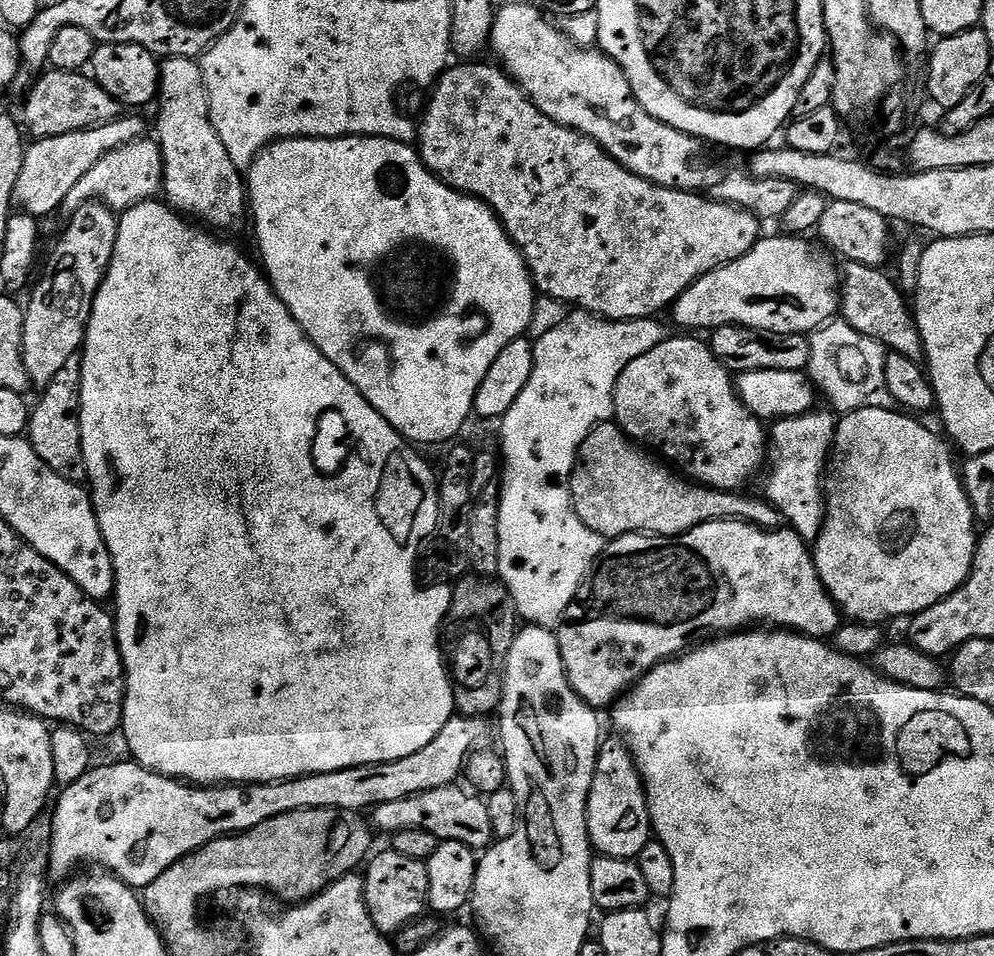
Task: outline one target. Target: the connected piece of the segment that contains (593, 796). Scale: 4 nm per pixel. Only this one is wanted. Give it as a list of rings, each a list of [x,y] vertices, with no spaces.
[[[619,738],[605,739],[596,759],[594,778],[586,806],[588,840],[599,855],[635,860],[642,846],[653,839],[652,819],[648,816],[648,799],[640,772],[632,760],[632,752]]]

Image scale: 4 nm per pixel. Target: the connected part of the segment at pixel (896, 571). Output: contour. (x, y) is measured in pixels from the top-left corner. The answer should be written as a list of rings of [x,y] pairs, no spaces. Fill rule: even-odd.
[[[862,408],[857,412],[845,412],[839,417],[835,436],[832,439],[832,451],[830,453],[830,459],[826,465],[826,471],[822,481],[824,490],[824,524],[821,525],[820,532],[819,534],[817,534],[814,541],[814,559],[816,562],[816,569],[818,570],[818,574],[820,575],[820,580],[822,583],[824,583],[824,589],[826,589],[829,595],[832,596],[832,600],[836,603],[837,608],[840,609],[841,613],[843,613],[843,615],[847,617],[849,621],[880,626],[883,625],[882,622],[887,618],[887,616],[904,616],[903,618],[911,618],[915,616],[917,612],[926,610],[930,606],[937,604],[938,601],[944,600],[950,594],[957,592],[957,590],[959,590],[962,585],[964,585],[965,578],[967,578],[967,576],[970,574],[972,563],[974,562],[974,558],[976,557],[976,546],[978,543],[978,531],[976,532],[976,528],[978,528],[978,524],[973,517],[972,506],[968,501],[961,477],[958,475],[957,469],[956,472],[954,469],[952,469],[952,456],[950,453],[948,453],[949,445],[945,443],[943,439],[941,439],[942,441],[940,441],[940,438],[941,437],[937,435],[937,433],[931,432],[930,429],[927,429],[923,422],[917,419],[915,415],[905,414],[903,411],[893,410],[891,408]]]

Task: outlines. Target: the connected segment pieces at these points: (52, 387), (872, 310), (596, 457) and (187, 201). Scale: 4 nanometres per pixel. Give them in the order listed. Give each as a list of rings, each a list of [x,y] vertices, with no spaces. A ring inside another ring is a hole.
[[[74,355],[58,370],[58,375],[42,390],[41,398],[31,409],[26,439],[32,449],[58,474],[67,480],[87,481],[88,468],[82,454],[82,430],[80,429],[80,391],[82,390],[81,357]]]
[[[847,262],[842,268],[839,281],[840,307],[842,320],[884,345],[888,352],[906,354],[906,358],[923,361],[924,343],[916,325],[916,317],[909,301],[891,275],[884,268],[862,266],[862,262]]]
[[[615,422],[599,424],[582,442],[580,453],[576,455],[576,464],[572,467],[570,487],[572,503],[582,506],[582,519],[586,526],[590,526],[590,530],[605,538],[633,534],[680,536],[683,532],[711,520],[737,520],[765,528],[768,532],[775,529],[772,525],[772,512],[775,507],[767,499],[759,495],[743,496],[743,491],[740,490],[717,490],[685,478],[679,471],[657,459],[651,451],[633,442]]]
[[[169,56],[161,63],[159,104],[154,139],[160,145],[161,160],[164,163],[163,199],[169,208],[173,208],[185,218],[199,222],[205,229],[215,230],[220,234],[232,234],[228,232],[238,231],[243,224],[246,224],[246,180],[241,169],[236,168],[234,162],[230,162],[230,154],[226,154],[226,146],[222,146],[210,122],[206,86],[202,78],[202,70],[195,59],[186,56]]]

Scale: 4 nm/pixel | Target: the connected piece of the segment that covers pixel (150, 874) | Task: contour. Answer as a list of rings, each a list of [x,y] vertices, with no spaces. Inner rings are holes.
[[[453,715],[422,750],[394,762],[354,766],[326,774],[299,776],[269,784],[197,786],[146,770],[135,762],[89,768],[78,782],[67,785],[55,797],[51,809],[52,837],[48,847],[48,871],[68,878],[83,864],[110,872],[131,888],[143,890],[174,862],[223,836],[254,830],[278,814],[294,810],[337,808],[363,813],[398,798],[410,798],[426,790],[447,788],[461,779],[469,756],[481,747],[488,728],[475,716]]]

